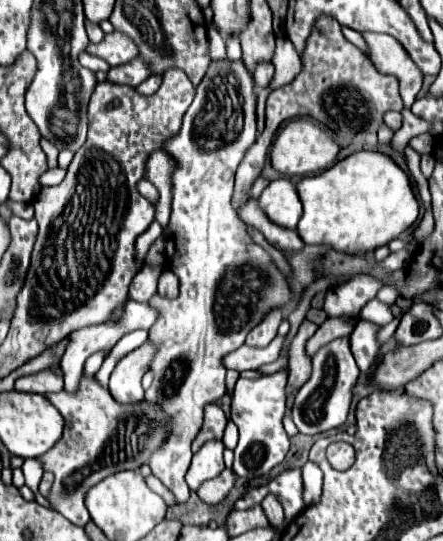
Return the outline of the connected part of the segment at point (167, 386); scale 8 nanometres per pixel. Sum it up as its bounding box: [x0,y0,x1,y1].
[145,59,291,505]

